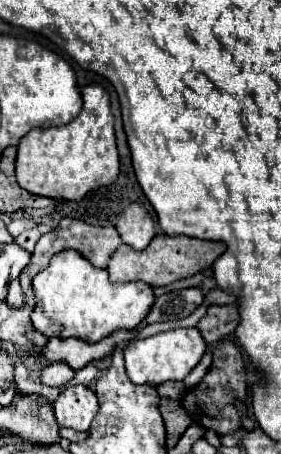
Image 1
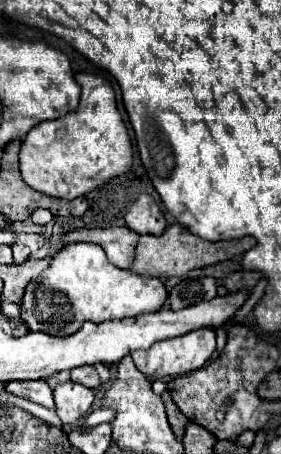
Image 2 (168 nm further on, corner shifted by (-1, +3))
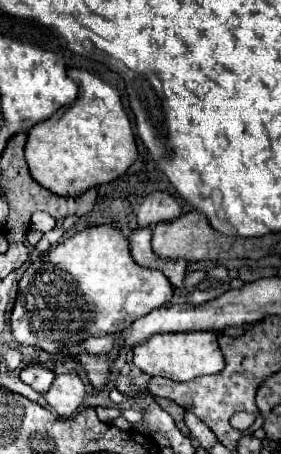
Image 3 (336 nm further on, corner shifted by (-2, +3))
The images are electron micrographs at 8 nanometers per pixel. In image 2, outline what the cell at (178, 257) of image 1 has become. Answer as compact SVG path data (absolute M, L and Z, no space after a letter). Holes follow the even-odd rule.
M181 225L167 227L159 237L153 235L141 235L135 247L135 257L131 263L133 273L137 275L155 275L155 277L173 277L173 275L185 275L193 269L201 269L207 265L215 265L229 259L239 259L241 253L245 253L249 247L253 247L253 239L231 239L231 241L205 241L193 233L189 233Z

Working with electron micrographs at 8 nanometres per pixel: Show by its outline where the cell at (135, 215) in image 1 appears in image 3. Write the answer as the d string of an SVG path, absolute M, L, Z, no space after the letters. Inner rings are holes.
M152 191L138 209L140 227L152 227L162 221L172 221L182 213L180 203L166 191Z

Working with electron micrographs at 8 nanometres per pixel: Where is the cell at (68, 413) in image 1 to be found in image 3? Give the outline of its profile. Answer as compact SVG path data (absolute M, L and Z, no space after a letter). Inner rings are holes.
M76 373L56 375L52 387L48 389L48 393L44 393L44 399L48 401L48 405L64 419L76 413L84 397L86 397L86 389L82 379Z

